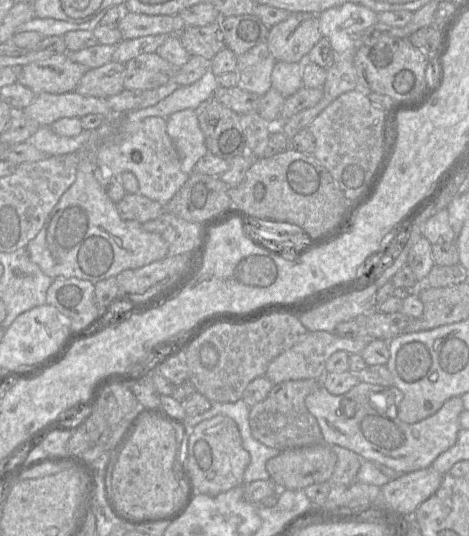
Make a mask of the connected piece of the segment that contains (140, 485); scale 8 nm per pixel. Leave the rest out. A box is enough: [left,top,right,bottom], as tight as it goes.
[112,415,186,518]

